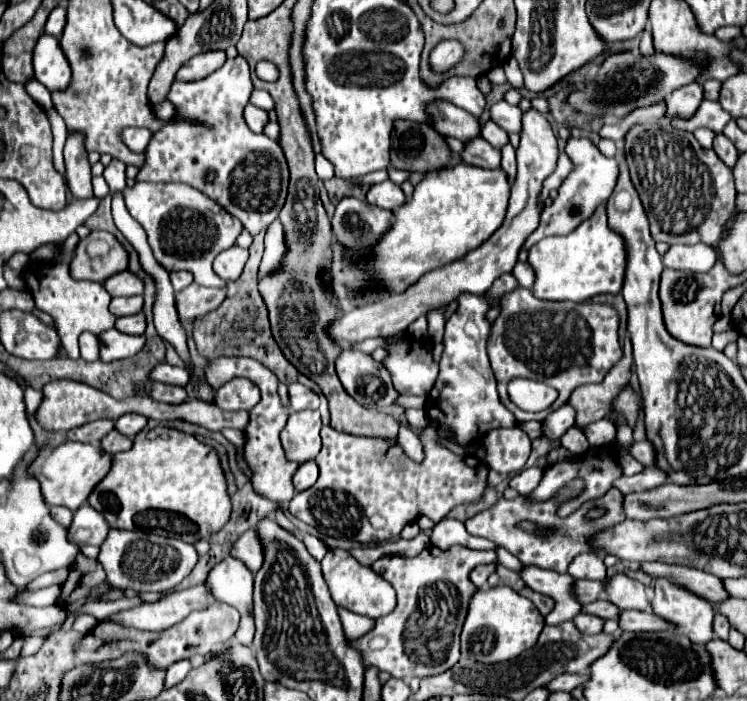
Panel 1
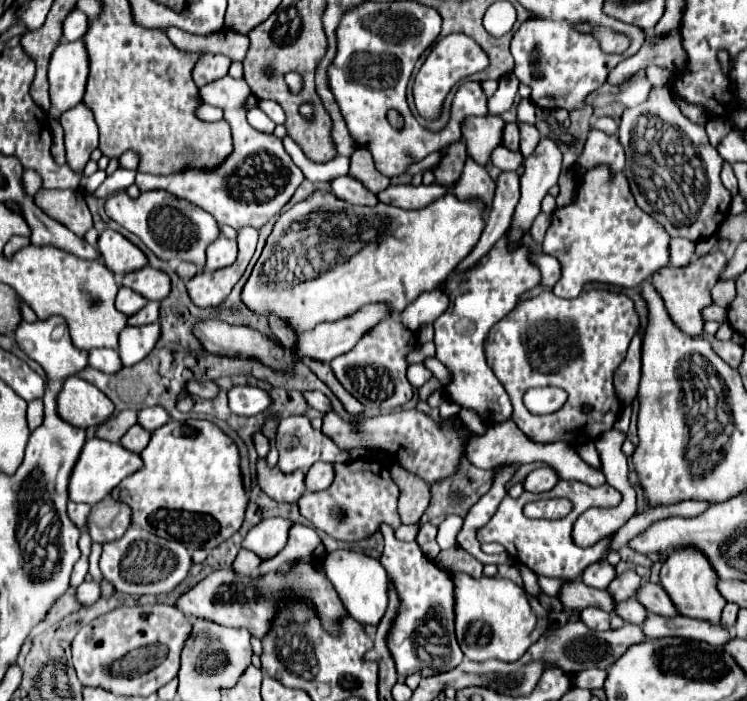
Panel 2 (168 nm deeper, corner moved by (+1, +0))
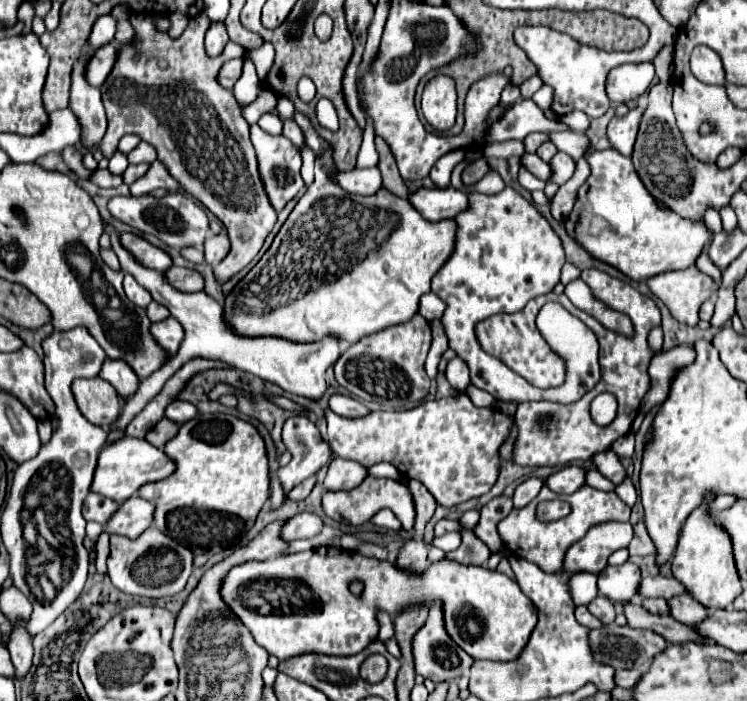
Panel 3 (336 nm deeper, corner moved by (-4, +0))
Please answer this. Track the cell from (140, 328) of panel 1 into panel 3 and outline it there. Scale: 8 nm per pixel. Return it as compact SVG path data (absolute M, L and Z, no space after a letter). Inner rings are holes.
M152 301L148 307L146 307L146 311L148 311L148 317L156 323L156 321L162 321L162 319L166 319L166 317L170 317L168 315L168 309L164 307L164 305L160 305L160 303L156 303L156 301Z

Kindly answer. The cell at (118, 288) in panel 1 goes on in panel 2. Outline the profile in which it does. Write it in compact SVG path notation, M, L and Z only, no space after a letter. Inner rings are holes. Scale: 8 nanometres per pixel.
M149 265L127 273L121 279L121 287L129 287L135 289L135 293L147 297L149 301L161 301L163 297L169 295L169 277Z

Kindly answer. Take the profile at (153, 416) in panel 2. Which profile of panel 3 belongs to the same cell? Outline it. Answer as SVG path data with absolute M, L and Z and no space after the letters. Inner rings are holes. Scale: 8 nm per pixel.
M174 401L166 409L166 417L172 419L172 421L176 421L176 423L186 423L186 421L194 419L196 415L198 415L196 405L192 405L188 401Z

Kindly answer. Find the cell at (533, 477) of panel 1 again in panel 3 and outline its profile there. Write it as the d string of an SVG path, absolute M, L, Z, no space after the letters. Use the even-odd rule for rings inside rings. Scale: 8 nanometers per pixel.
M570 465L570 467L564 467L556 473L552 473L548 479L546 479L546 485L554 491L554 493L560 493L560 495L570 495L570 493L576 493L584 483L586 475L586 469L582 467L576 467L576 465Z

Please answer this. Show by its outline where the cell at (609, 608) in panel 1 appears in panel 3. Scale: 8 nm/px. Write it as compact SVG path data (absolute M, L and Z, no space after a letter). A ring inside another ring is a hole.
M644 599L644 603L642 603L644 607L648 607L648 611L652 611L652 613L660 613L660 615L666 615L668 613L668 601L666 599Z

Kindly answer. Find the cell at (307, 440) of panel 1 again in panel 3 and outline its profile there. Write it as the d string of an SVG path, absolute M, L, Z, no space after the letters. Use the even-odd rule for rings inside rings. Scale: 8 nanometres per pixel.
M292 415L286 419L282 439L292 453L292 461L278 469L278 479L282 483L284 495L288 495L292 487L314 475L330 459L332 451L328 443L322 441L316 425L306 415Z

